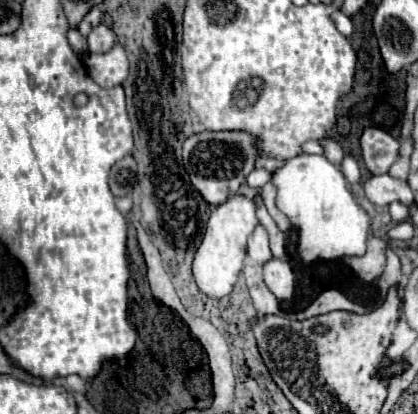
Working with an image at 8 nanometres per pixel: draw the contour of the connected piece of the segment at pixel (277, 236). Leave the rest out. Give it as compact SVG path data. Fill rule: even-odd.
M255 194L255 204L257 204L257 218L259 222L263 222L263 226L267 228L269 232L269 240L271 240L271 252L275 258L281 258L285 256L285 234L277 228L277 224L271 220L271 216L267 214L267 208L263 204L263 198L261 194Z

